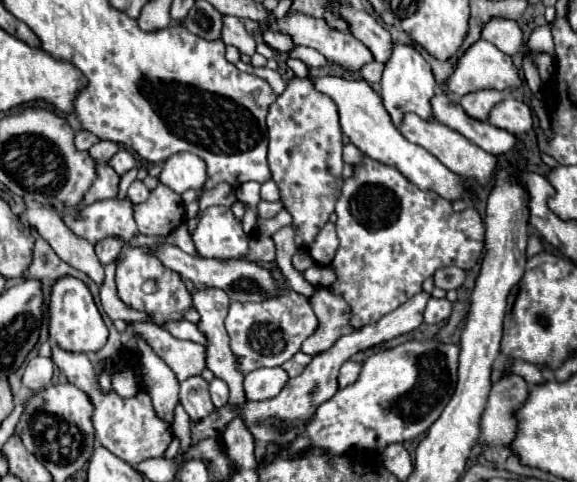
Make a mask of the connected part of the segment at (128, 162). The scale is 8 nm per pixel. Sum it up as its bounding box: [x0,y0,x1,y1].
[109,147,137,175]

